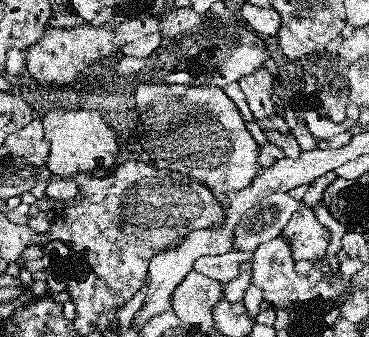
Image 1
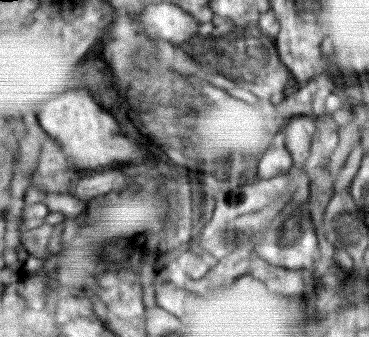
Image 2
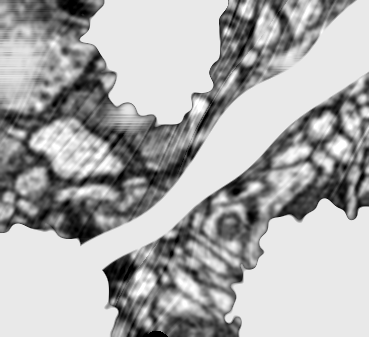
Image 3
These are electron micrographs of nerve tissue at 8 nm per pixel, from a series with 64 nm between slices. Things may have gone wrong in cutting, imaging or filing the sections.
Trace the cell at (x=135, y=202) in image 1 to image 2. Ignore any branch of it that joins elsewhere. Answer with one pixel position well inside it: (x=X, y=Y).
(x=173, y=207)

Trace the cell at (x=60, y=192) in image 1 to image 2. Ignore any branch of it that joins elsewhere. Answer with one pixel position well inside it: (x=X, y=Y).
(x=97, y=184)

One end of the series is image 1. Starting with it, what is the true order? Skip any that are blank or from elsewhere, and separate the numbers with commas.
1, 2, 3

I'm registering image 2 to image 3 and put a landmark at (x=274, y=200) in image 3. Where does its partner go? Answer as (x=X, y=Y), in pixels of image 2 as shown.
(x=263, y=216)

